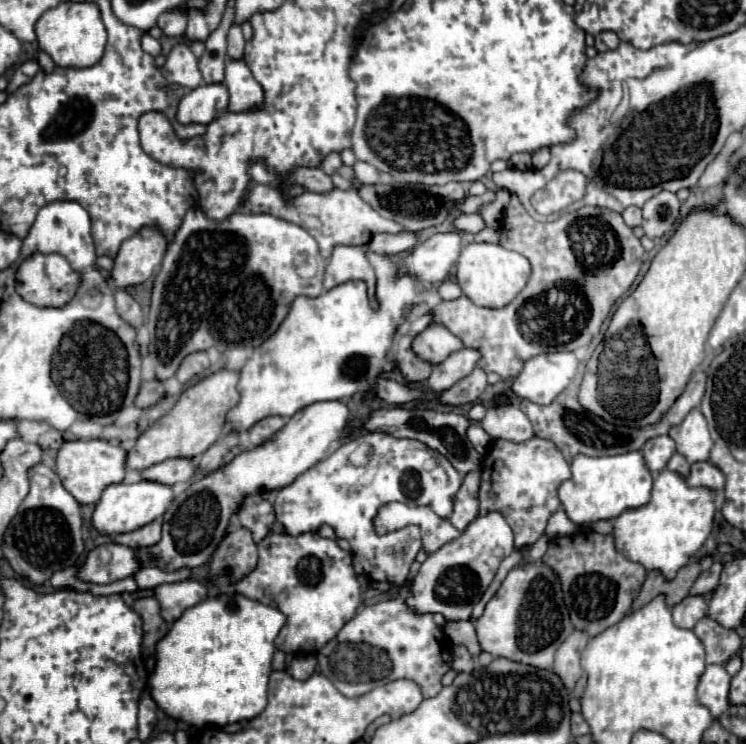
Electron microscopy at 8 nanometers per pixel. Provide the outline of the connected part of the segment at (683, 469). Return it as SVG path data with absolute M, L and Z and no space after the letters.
M675 453L673 457L671 457L671 461L667 463L667 469L671 469L671 471L675 471L675 473L679 473L681 477L687 477L687 473L689 473L689 463L685 461L685 457L681 457L679 453Z

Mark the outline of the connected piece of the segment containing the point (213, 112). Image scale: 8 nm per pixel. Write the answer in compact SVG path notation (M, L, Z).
M203 85L187 93L177 107L177 121L181 125L201 123L209 125L227 109L227 89L219 85Z

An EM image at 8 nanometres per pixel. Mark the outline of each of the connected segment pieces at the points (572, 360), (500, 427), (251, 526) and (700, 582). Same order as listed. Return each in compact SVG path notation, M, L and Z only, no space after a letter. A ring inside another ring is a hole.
M571 351L531 357L513 381L513 393L519 399L549 405L565 387L569 387L577 371L579 359Z
M499 405L487 409L481 427L493 439L507 439L513 443L521 443L533 437L531 421L517 405Z
M247 495L239 505L239 509L231 516L228 532L239 527L247 528L253 533L253 541L259 543L271 531L273 525L275 525L275 513L271 501Z
M713 563L711 569L705 569L703 573L699 573L699 577L695 579L689 595L707 595L707 593L711 593L717 587L719 573L721 573L721 563Z

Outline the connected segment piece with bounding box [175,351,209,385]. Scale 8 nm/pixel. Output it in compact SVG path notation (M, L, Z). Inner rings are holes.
M199 351L199 353L191 353L191 355L187 355L185 359L183 359L183 363L181 363L181 367L179 367L179 371L177 371L177 379L179 379L179 383L187 383L191 377L195 377L197 373L201 373L201 371L205 371L209 367L209 357L207 357L207 353L205 351Z

